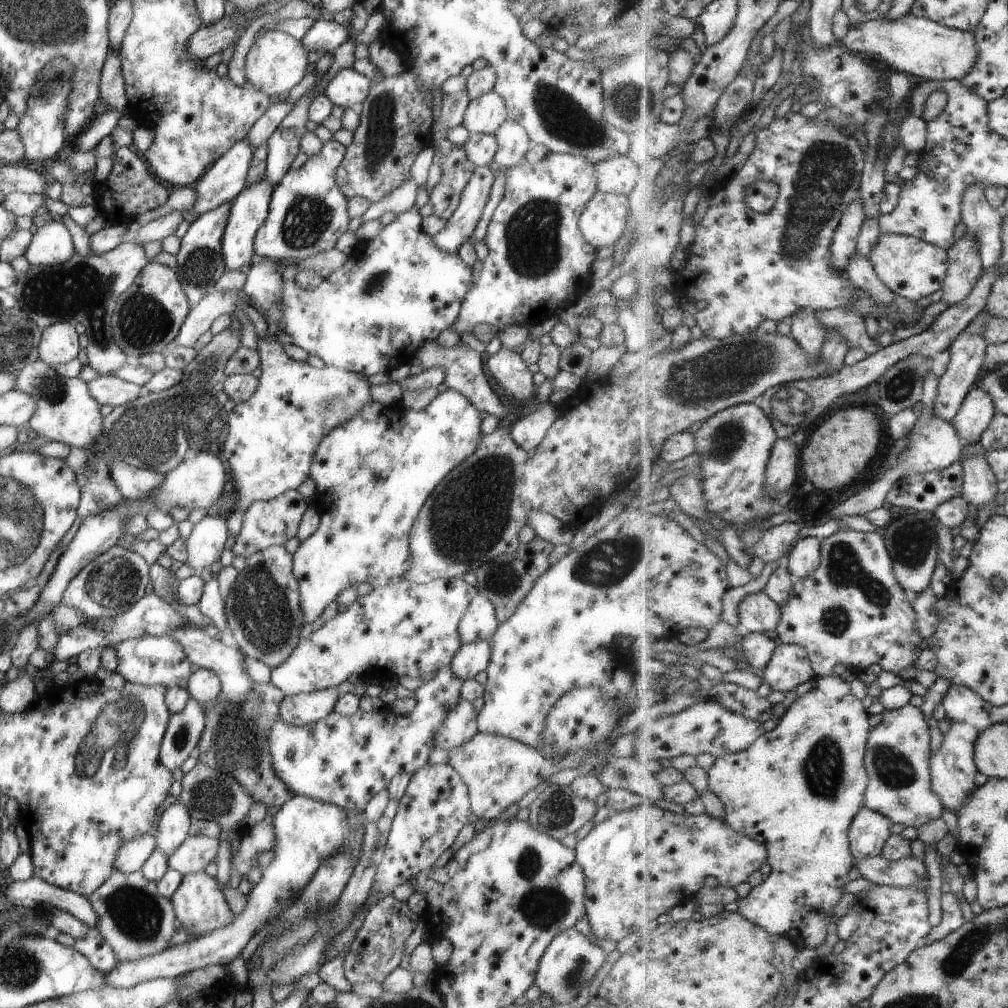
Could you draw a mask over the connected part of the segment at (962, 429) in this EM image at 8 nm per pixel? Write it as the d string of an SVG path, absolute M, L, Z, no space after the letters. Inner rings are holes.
M974 386L967 395L961 410L951 423L962 442L979 443L997 414L991 395L983 388Z

